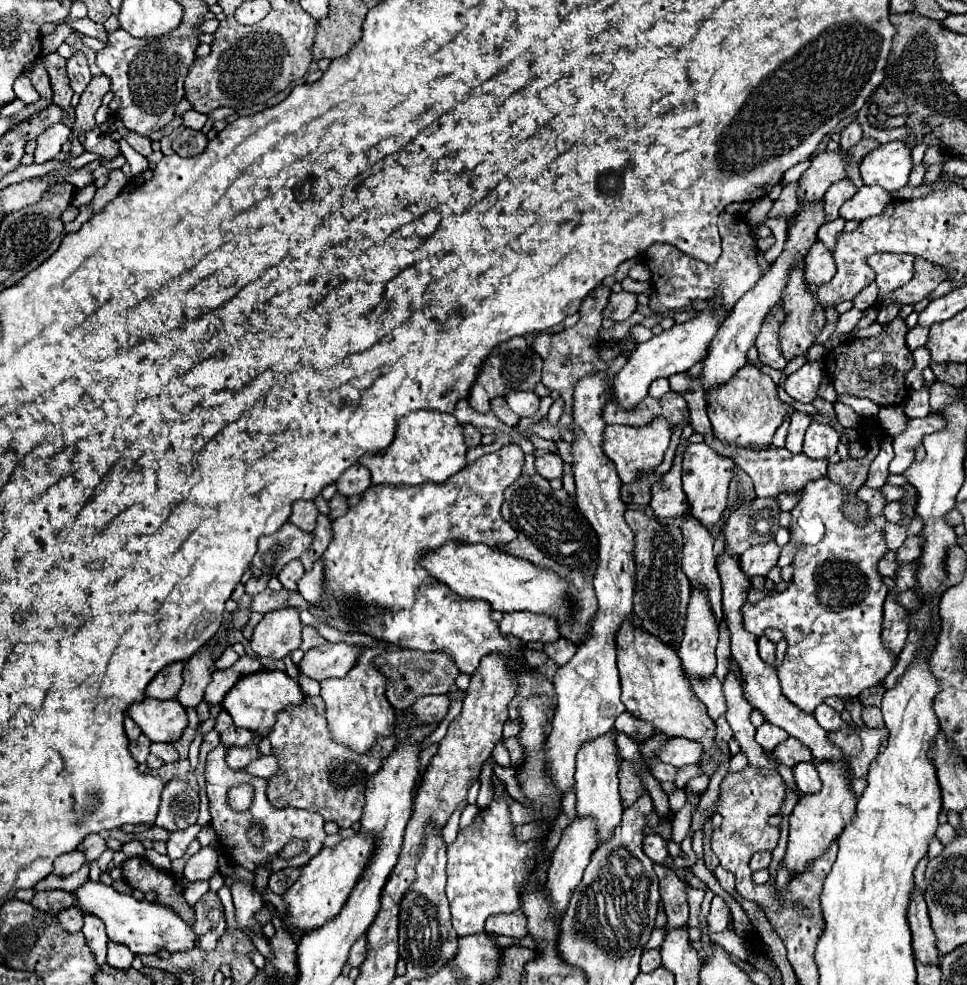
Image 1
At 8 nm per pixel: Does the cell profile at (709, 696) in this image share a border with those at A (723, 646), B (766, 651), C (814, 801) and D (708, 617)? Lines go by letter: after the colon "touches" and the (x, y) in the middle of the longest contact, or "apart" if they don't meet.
A: touches (717, 678)
B: apart
C: apart
D: touches (697, 676)

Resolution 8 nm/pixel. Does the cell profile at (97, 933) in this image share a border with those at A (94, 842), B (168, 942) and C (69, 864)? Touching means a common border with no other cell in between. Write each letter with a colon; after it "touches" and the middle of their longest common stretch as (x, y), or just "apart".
A: apart
B: touches (101, 920)
C: apart

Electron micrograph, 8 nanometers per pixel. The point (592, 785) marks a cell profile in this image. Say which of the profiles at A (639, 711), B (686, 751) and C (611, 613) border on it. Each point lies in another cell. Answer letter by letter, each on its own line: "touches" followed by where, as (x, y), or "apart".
A: apart
B: apart
C: touches (577, 753)

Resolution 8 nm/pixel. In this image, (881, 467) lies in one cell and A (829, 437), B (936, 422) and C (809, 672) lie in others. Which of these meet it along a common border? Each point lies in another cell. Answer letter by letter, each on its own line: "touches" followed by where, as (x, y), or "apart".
A: apart
B: touches (893, 457)
C: touches (872, 486)

